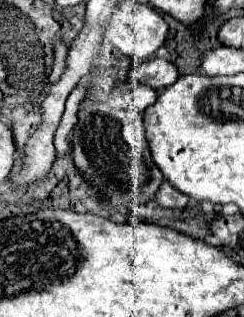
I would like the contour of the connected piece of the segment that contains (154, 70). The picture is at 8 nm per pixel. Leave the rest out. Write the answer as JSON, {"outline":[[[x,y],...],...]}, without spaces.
{"outline":[[[154,57],[142,65],[138,65],[136,69],[130,71],[130,81],[138,81],[144,83],[156,91],[166,89],[168,85],[172,85],[178,79],[178,69],[174,63]]]}

